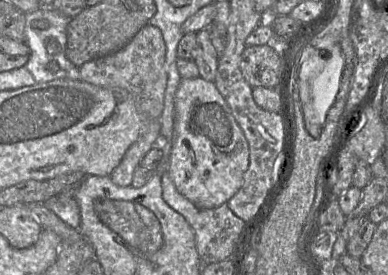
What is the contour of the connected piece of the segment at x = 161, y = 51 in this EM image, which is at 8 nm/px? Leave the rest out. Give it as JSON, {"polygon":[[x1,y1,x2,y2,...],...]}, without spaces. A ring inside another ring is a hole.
{"polygon":[[150,24,143,26,138,33,119,51,107,56,95,58,79,67,81,81,104,88,122,88,130,92,138,110,149,118,148,129,127,150,120,164,110,177,114,184,129,187,135,170,143,157,152,149,152,144,161,132,161,115,167,84,165,70,166,46,159,28]]}

